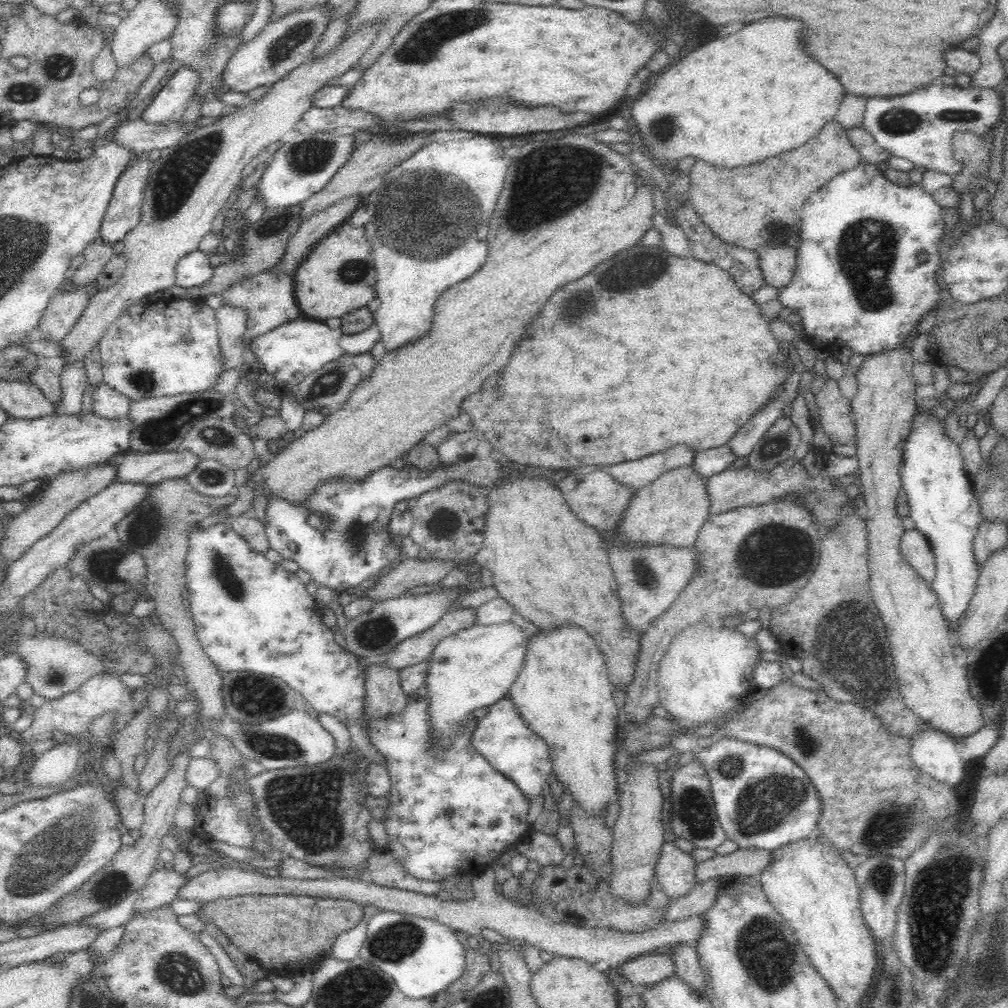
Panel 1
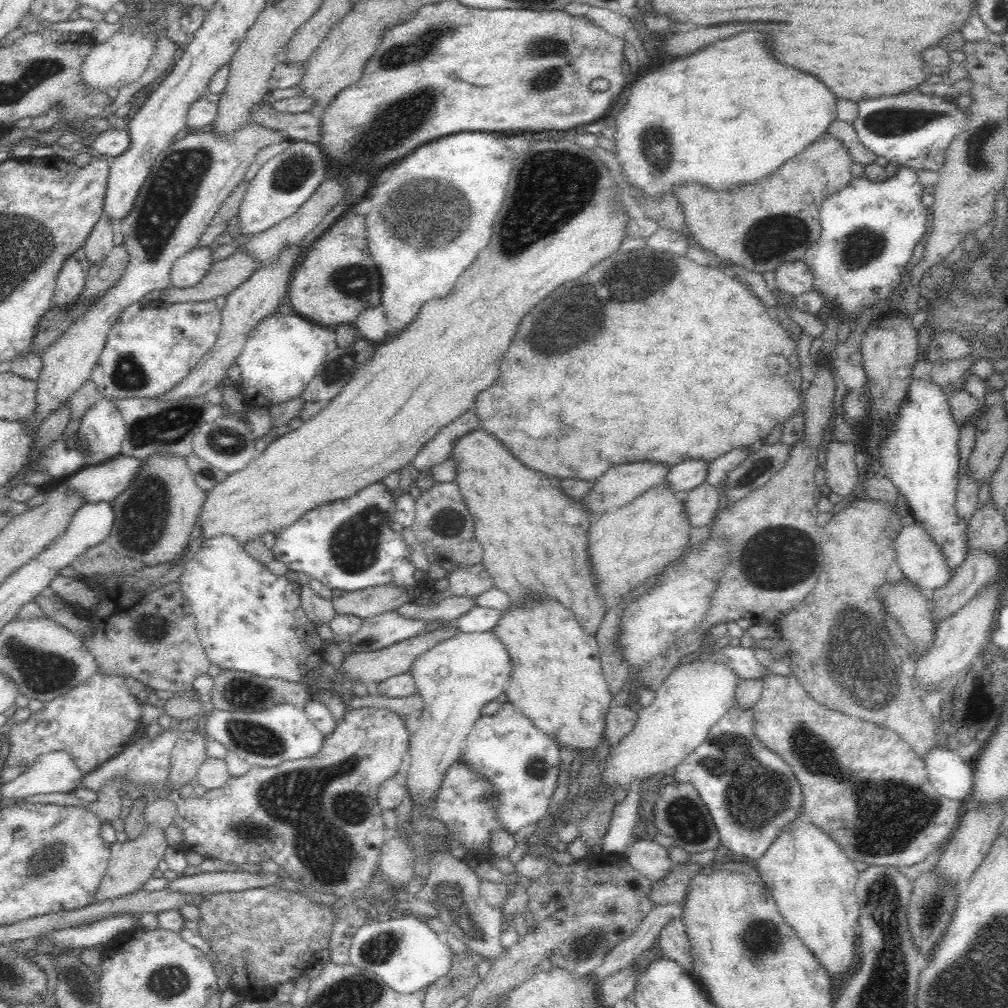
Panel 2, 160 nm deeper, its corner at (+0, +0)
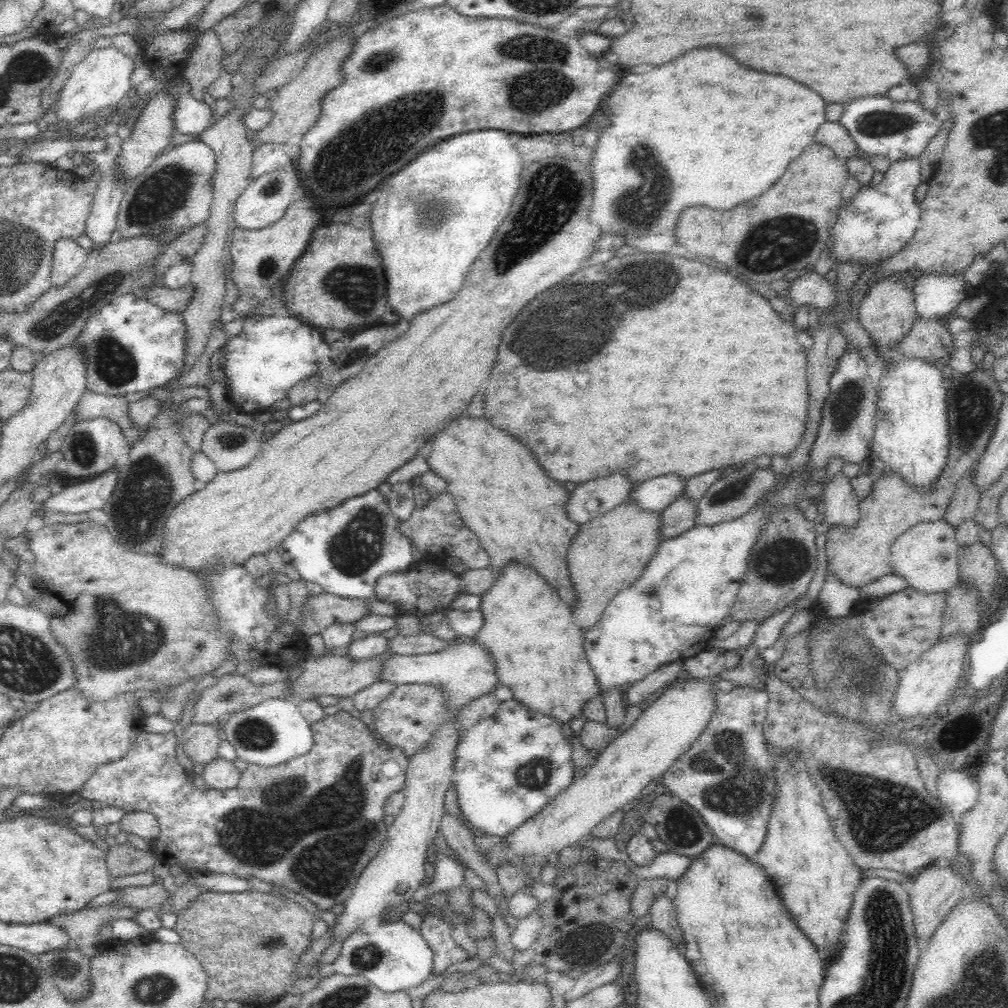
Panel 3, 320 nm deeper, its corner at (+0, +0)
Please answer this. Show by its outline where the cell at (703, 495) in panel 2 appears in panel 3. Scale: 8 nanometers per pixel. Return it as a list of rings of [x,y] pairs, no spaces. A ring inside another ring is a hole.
[[[682,495],[661,510],[661,525],[659,526],[661,539],[665,541],[698,525],[695,524],[697,504],[698,500]]]

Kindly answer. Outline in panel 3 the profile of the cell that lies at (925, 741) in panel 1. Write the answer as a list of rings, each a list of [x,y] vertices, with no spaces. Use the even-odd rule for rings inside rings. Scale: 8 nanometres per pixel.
[[[962,768],[944,772],[940,769],[937,785],[938,799],[957,818],[966,815],[977,804],[976,777],[968,776]]]

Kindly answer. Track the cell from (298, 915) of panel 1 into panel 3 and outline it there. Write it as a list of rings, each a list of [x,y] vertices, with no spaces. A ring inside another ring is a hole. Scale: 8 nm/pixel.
[[[254,889],[237,894],[202,891],[188,908],[177,914],[173,929],[180,935],[179,944],[192,953],[206,971],[206,1000],[239,1000],[244,1005],[257,1006],[262,1002],[278,1000],[297,979],[296,964],[312,944],[314,921],[314,917],[305,907],[290,898],[279,897],[276,894],[266,894]]]

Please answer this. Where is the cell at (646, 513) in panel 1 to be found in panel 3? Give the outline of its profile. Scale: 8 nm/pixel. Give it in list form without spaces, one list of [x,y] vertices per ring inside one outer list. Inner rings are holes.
[[[628,499],[606,514],[579,526],[567,550],[569,580],[578,599],[576,608],[572,610],[576,626],[584,630],[594,626],[618,592],[635,583],[664,541],[659,533],[660,525],[660,510],[642,510]]]

